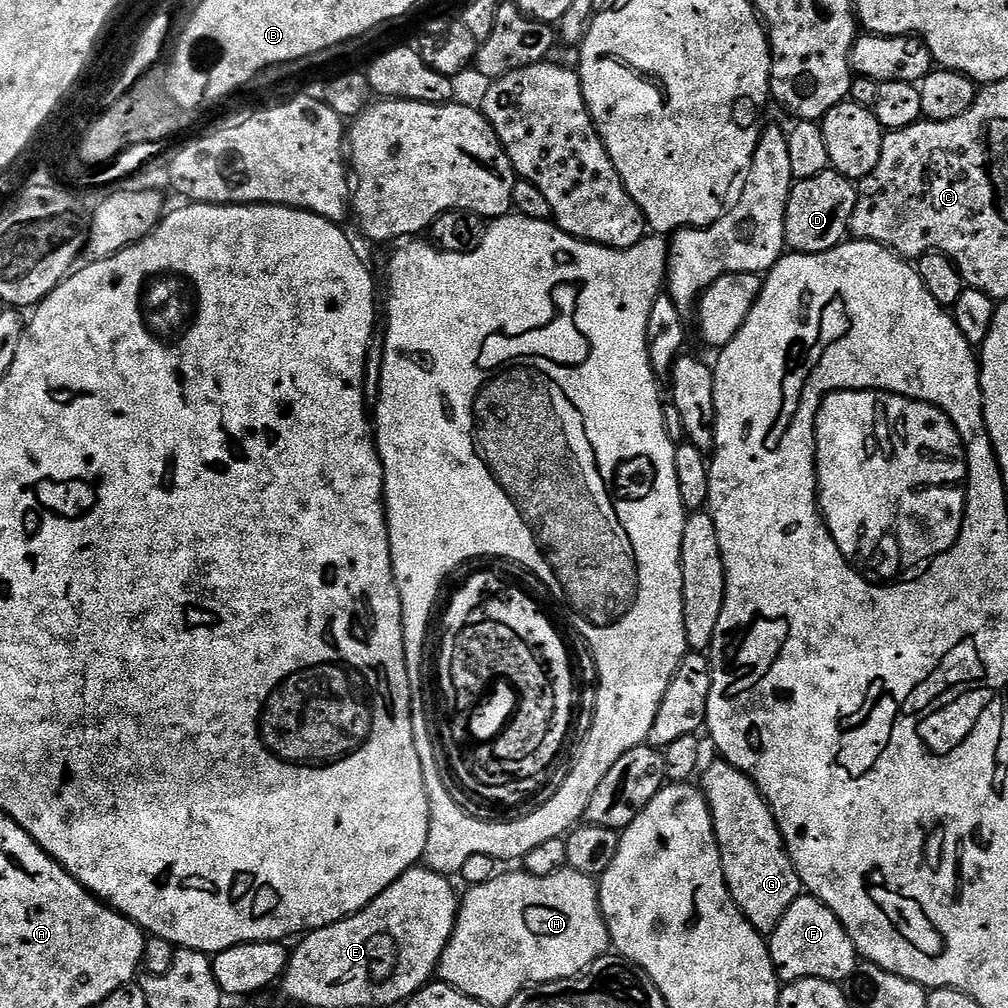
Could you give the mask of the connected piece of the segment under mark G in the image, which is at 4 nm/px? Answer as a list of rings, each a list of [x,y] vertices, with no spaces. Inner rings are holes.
[[[716,758],[716,761],[707,768],[708,765],[702,772],[702,777],[704,776],[702,791],[712,811],[714,834],[722,858],[726,886],[734,902],[750,922],[750,926],[754,926],[754,930],[762,934],[770,934],[778,926],[778,922],[782,922],[782,914],[786,914],[786,910],[790,910],[790,906],[802,894],[800,876],[796,873],[796,867],[792,865],[788,847],[784,845],[772,808],[764,801],[756,781],[748,773],[727,764],[723,758]]]

